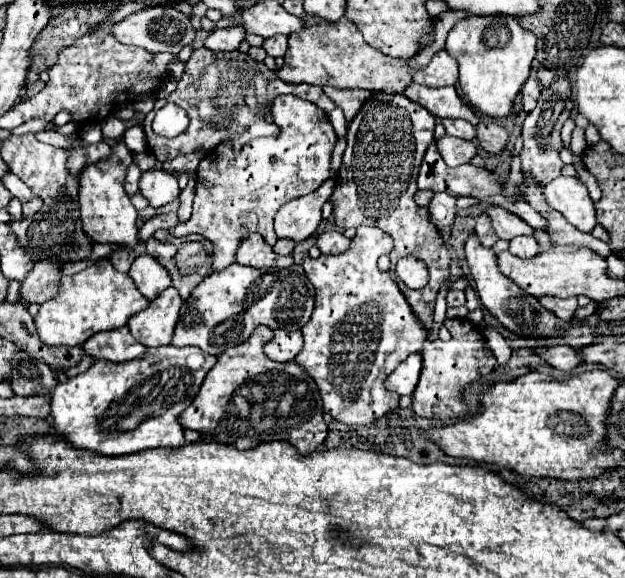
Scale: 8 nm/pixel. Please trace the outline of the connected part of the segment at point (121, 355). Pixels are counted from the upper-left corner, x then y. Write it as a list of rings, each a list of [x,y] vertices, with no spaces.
[[[127,326],[117,328],[117,330],[107,330],[91,336],[83,344],[85,352],[89,352],[97,360],[111,360],[111,362],[127,362],[141,358],[147,348],[133,338]]]

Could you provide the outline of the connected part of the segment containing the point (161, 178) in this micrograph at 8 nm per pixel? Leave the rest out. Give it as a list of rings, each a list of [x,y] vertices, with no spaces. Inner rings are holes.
[[[163,170],[143,172],[139,180],[139,188],[141,188],[141,194],[149,200],[149,206],[153,208],[161,208],[179,198],[177,178]]]

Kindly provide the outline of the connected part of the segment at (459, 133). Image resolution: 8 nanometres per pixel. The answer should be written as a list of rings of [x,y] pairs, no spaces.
[[[443,118],[441,124],[445,126],[447,134],[457,136],[457,138],[465,138],[465,140],[473,140],[475,138],[475,126],[467,120],[451,120],[451,118]]]

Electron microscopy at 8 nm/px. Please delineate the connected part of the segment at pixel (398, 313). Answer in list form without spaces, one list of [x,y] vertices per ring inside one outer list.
[[[359,226],[349,252],[341,256],[321,254],[315,260],[307,256],[303,260],[303,270],[311,280],[311,284],[315,286],[317,294],[313,316],[301,328],[305,344],[303,350],[295,356],[295,362],[313,376],[321,392],[325,412],[343,424],[369,426],[399,406],[399,394],[389,392],[383,386],[383,382],[401,360],[405,360],[413,352],[421,352],[421,346],[429,334],[419,316],[411,312],[411,304],[407,304],[399,286],[391,280],[389,274],[383,274],[377,268],[379,254],[387,254],[391,252],[391,248],[393,248],[391,236],[383,234],[375,226]]]

